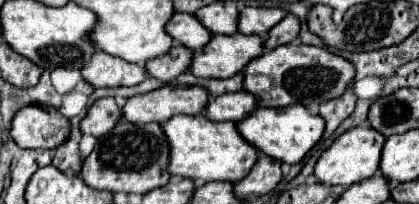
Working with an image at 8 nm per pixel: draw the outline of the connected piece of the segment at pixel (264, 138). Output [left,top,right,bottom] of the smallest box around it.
[237,104,325,164]

